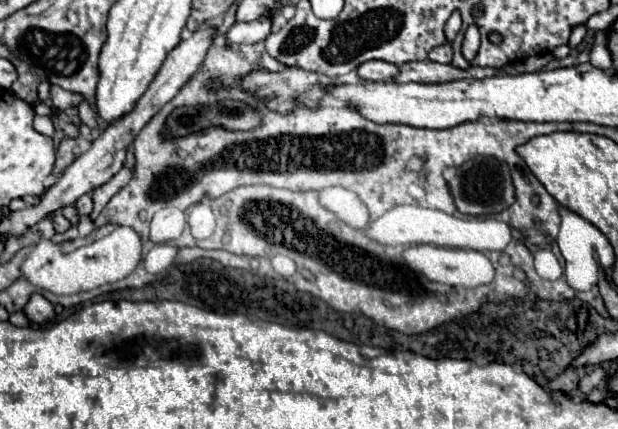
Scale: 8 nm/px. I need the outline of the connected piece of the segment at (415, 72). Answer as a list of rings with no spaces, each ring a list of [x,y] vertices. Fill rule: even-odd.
[[[422,60],[422,62],[406,62],[400,66],[400,74],[396,74],[396,78],[392,78],[394,82],[452,82],[452,80],[464,80],[464,78],[486,78],[486,76],[494,76],[500,72],[514,72],[512,66],[502,66],[502,68],[468,68],[468,70],[460,70],[452,64],[438,64],[432,60]]]

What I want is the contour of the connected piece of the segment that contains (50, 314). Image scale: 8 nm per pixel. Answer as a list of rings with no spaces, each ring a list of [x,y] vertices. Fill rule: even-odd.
[[[32,294],[28,304],[24,306],[24,314],[26,314],[26,318],[30,322],[46,324],[46,322],[50,322],[54,318],[54,308],[42,294]]]

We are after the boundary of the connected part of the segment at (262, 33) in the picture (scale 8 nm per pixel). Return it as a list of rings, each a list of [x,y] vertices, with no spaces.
[[[258,18],[256,22],[246,22],[246,24],[234,24],[228,34],[226,40],[228,44],[256,44],[262,42],[272,28],[272,18]]]

